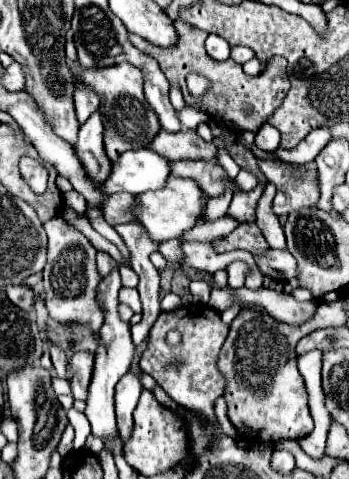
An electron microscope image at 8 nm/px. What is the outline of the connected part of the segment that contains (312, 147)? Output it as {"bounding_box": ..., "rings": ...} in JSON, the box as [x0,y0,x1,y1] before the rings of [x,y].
{"bounding_box":[275,128,331,164],"rings":[[[317,128],[297,148],[293,148],[293,150],[277,148],[275,152],[287,164],[309,164],[327,146],[329,140],[331,140],[331,130],[329,128]]]}

